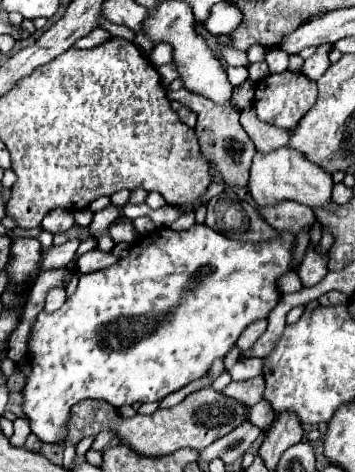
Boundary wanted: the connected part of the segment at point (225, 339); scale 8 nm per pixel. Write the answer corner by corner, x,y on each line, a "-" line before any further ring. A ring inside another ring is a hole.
194,224
190,230
172,230
172,228
156,228
154,232
146,234
140,238
140,242
134,242
130,246
130,252
126,258
118,260
118,264
100,270
100,272
92,272
92,274
80,274
78,280
78,288
76,292
64,302
64,306
52,314
44,314
40,312
34,328
32,328
32,336
30,336
30,352
28,356
34,358
32,362
32,374
26,380
24,386
24,414
30,420
30,428
32,432
42,440
42,442
50,442
50,444
58,444
64,436
66,436
66,420
70,414
70,408
86,398
98,398
98,400
106,400
108,404
120,408
124,404
144,404
144,402
160,402
162,398
166,398
168,394
180,390
182,386
186,386
192,380
202,378
212,362
216,358
224,358
234,346
236,340
240,338
240,334
256,320
268,318
268,314
278,306
282,294
278,290
278,278
292,272
292,258
294,258
294,250
296,250
296,236
290,236
286,232
278,232
276,238
270,238
262,244
252,244
252,242
238,242
238,240
230,240
220,232
214,232
212,228
208,228
206,224

